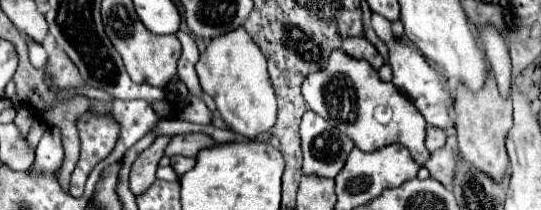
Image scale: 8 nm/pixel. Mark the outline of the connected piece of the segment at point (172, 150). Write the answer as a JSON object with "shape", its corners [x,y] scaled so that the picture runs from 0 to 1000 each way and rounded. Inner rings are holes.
{"shape":[[[375,633],[323,643],[323,652],[316,652],[312,690],[305,700],[305,729],[309,729],[309,748],[316,748],[316,738],[349,738],[349,748],[360,748],[372,710],[390,700],[390,690],[394,690],[394,662],[386,643],[375,643]]]}

